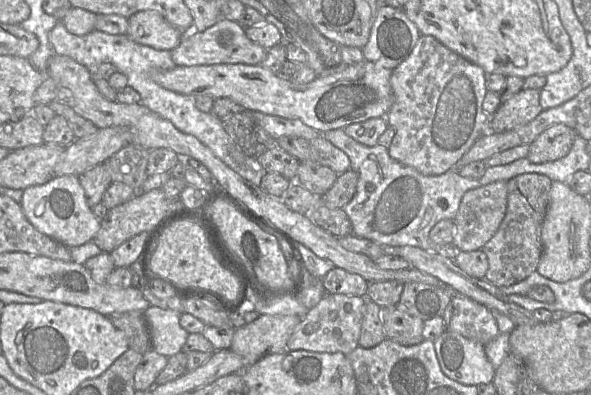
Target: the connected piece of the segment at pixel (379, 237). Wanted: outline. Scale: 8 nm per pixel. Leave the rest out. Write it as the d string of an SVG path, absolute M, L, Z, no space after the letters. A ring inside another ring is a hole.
M343 129L328 130L324 137L350 159L350 169L359 175L356 193L342 209L352 225L352 233L377 244L414 246L455 259L459 249L453 244L436 244L429 238L433 226L443 219L453 220L463 195L482 186L478 179L463 177L455 169L441 175L427 176L390 157L386 147L367 146L348 136ZM444 200L445 207L440 205Z

